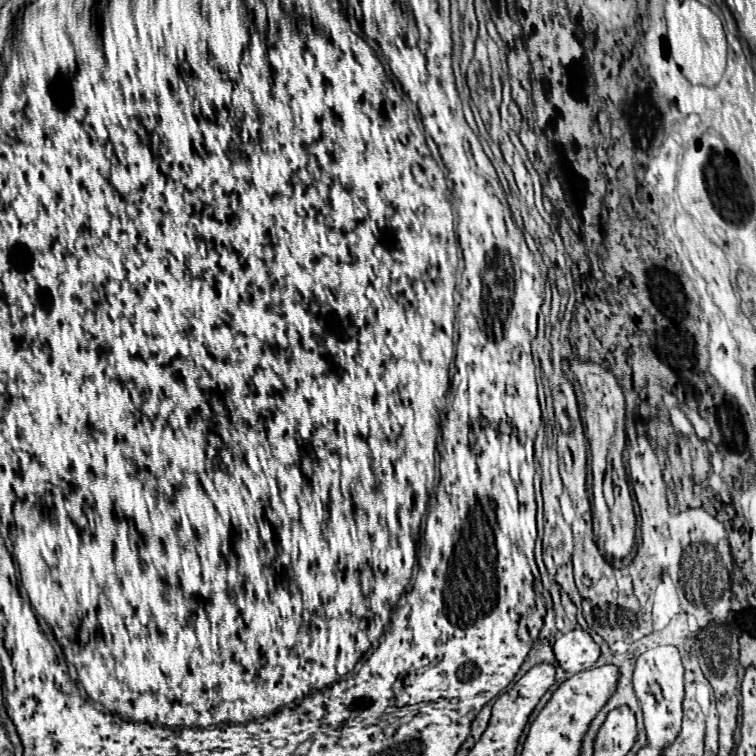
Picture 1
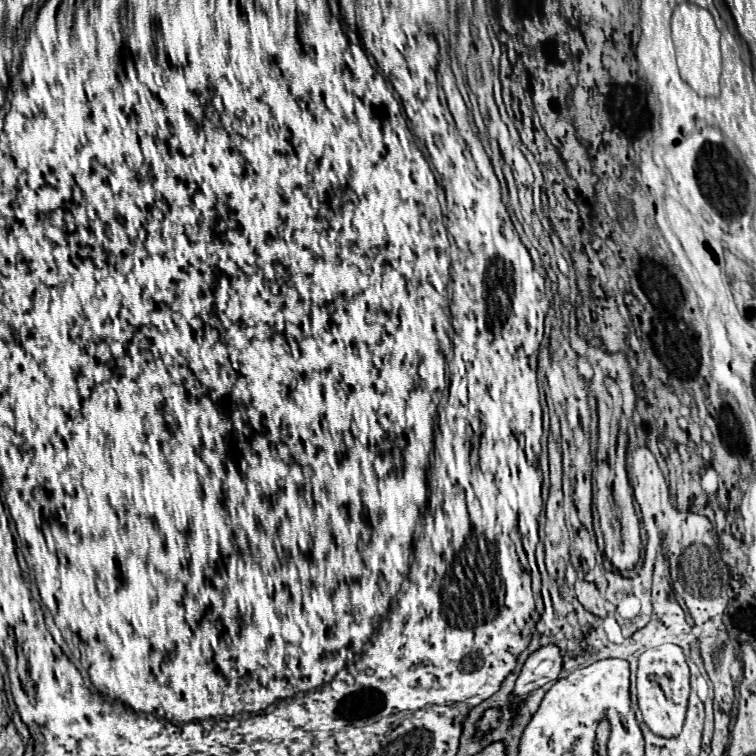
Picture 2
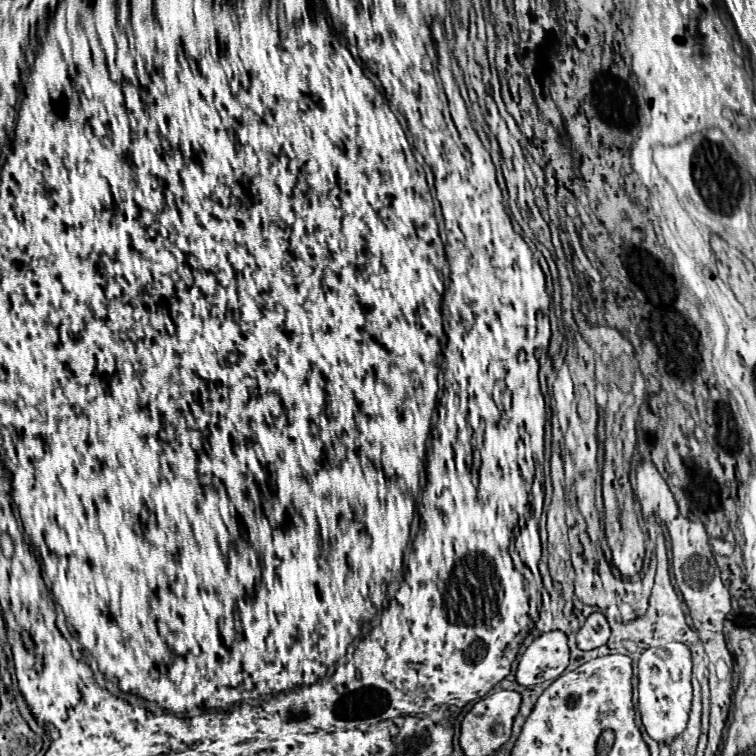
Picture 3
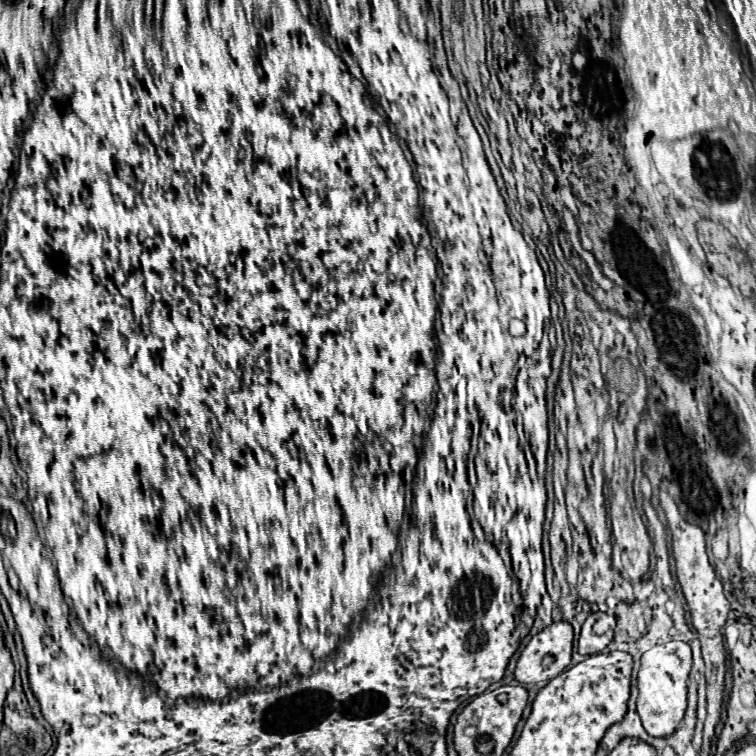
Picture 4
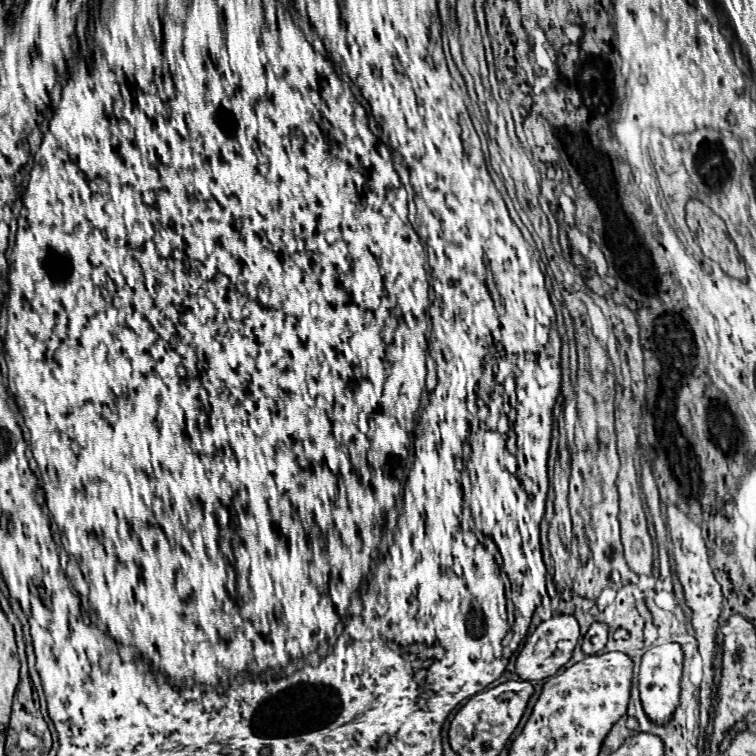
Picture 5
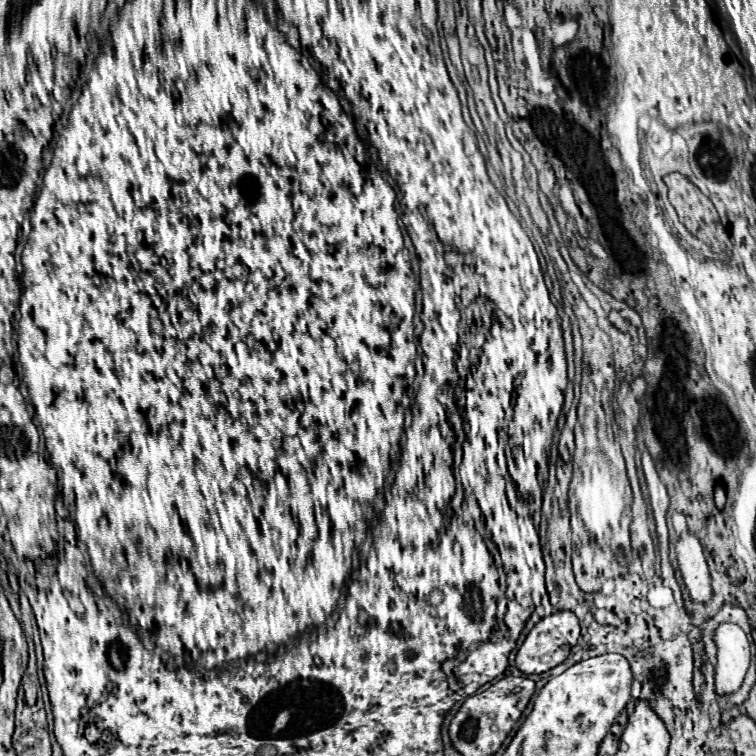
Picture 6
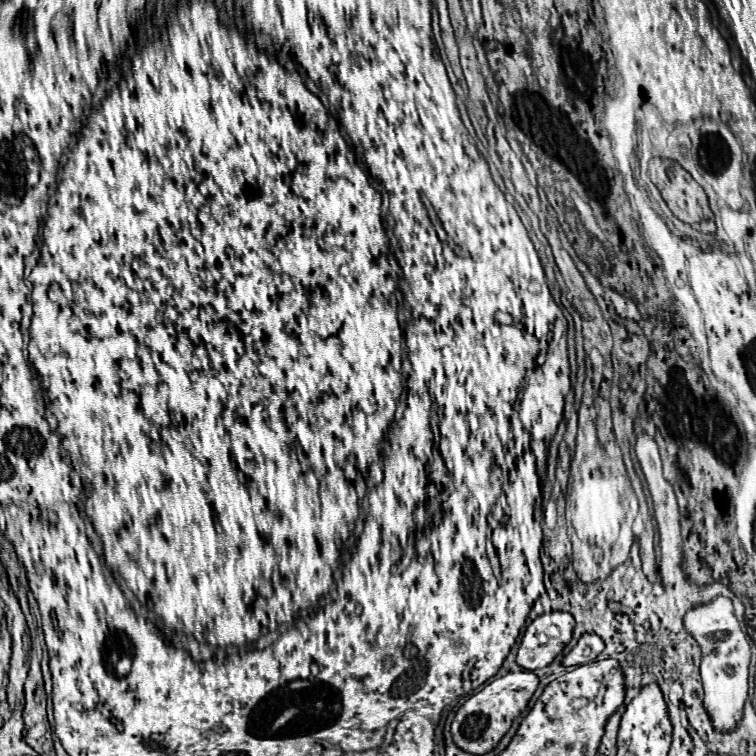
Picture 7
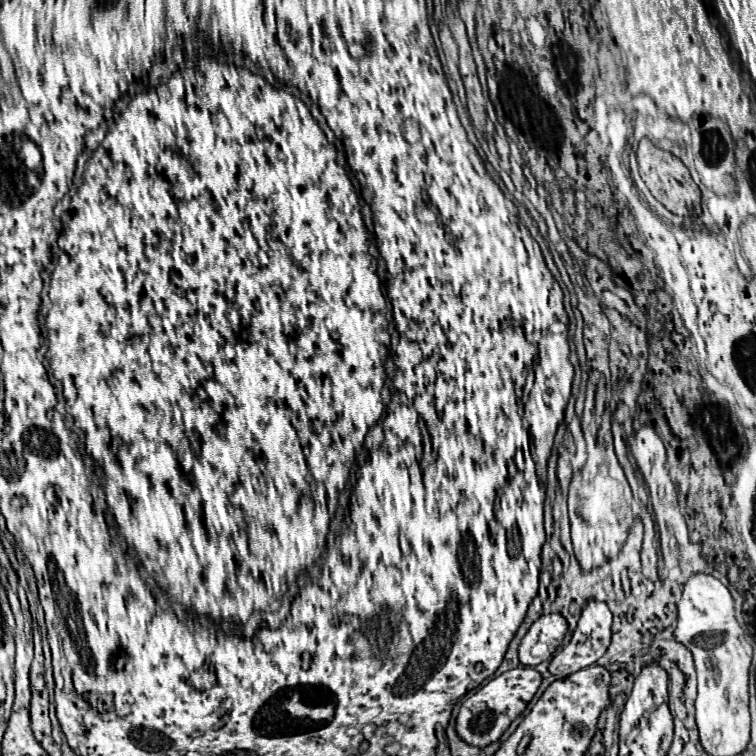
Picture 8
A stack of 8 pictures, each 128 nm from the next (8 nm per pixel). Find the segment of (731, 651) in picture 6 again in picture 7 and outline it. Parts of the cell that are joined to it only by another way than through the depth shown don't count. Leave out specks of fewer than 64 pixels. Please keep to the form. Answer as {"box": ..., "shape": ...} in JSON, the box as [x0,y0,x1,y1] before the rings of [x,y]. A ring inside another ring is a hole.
{"box":[684,596,751,732],"shape":[[[720,596],[710,604],[702,604],[686,614],[684,626],[702,646],[704,706],[712,716],[712,724],[720,732],[736,730],[736,724],[742,716],[742,706],[748,698],[751,650],[750,639],[732,612],[732,602]]]}

